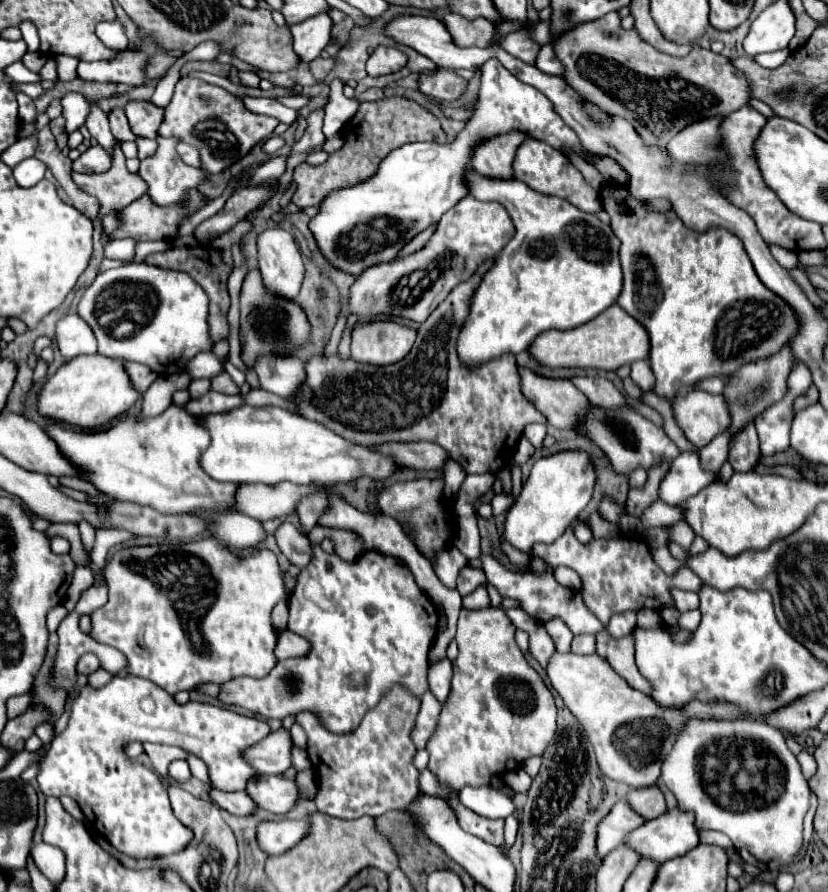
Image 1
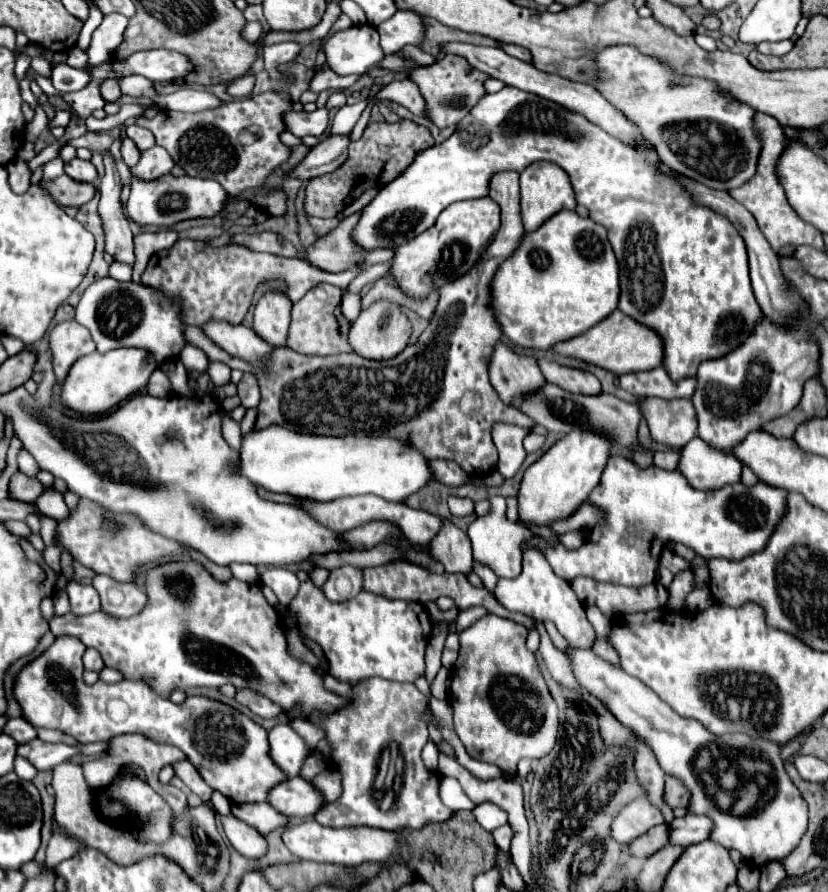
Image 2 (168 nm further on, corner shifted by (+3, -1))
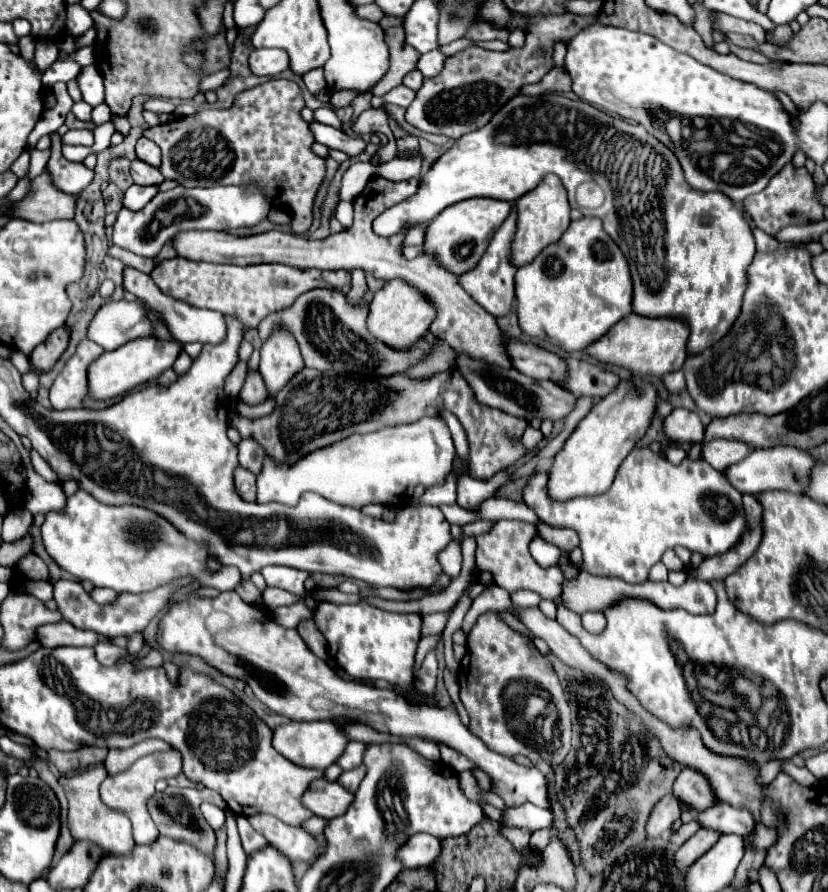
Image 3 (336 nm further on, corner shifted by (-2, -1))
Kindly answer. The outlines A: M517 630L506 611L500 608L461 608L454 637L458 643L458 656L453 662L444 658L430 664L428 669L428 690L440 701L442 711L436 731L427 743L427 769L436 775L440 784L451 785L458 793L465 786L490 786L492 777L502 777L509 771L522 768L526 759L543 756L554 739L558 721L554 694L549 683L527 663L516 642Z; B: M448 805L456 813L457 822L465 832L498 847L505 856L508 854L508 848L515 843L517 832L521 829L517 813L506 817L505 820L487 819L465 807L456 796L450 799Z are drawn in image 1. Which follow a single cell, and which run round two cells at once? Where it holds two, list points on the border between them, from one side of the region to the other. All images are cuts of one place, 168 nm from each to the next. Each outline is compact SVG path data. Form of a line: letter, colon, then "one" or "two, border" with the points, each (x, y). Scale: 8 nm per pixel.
A: two, border (452, 662), (450, 689), (442, 704)
B: two, border (504, 820), (503, 838), (508, 847)

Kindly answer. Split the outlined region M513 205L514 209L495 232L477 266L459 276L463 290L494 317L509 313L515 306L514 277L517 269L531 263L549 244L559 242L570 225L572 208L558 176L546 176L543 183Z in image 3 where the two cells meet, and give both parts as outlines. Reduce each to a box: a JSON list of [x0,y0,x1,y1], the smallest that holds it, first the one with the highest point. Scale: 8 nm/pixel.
[[509,175,570,269],[459,209,517,317]]

